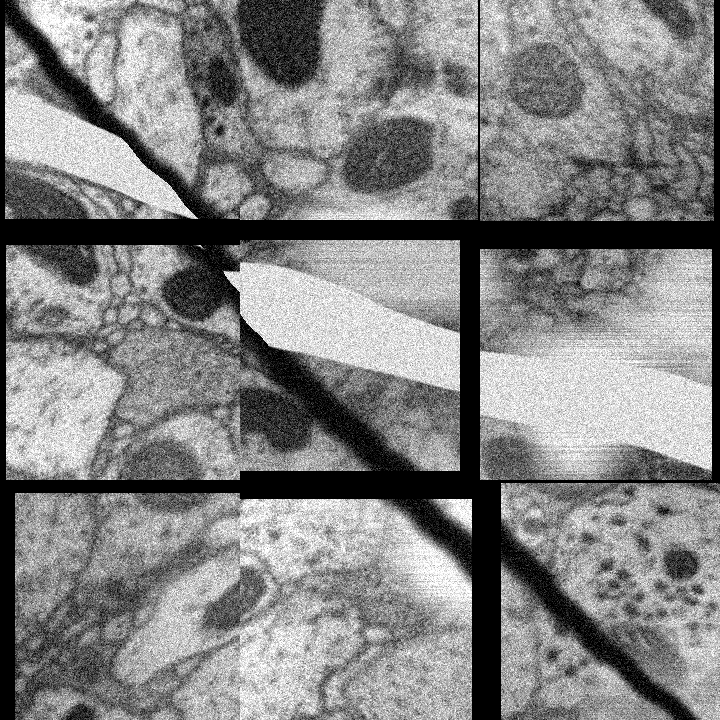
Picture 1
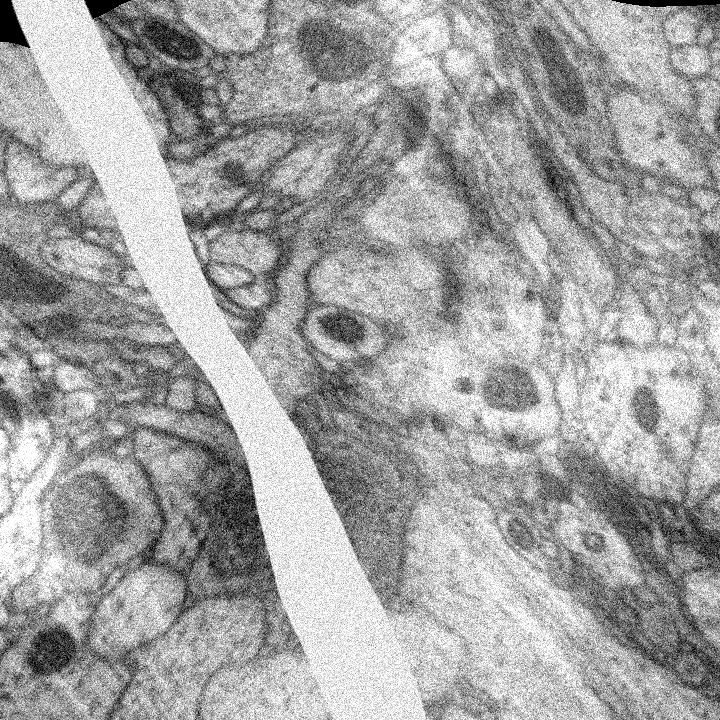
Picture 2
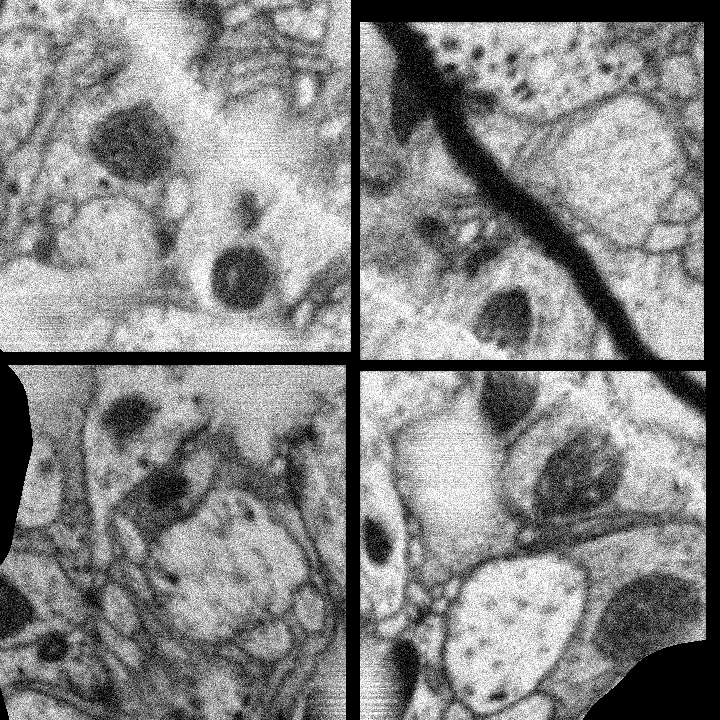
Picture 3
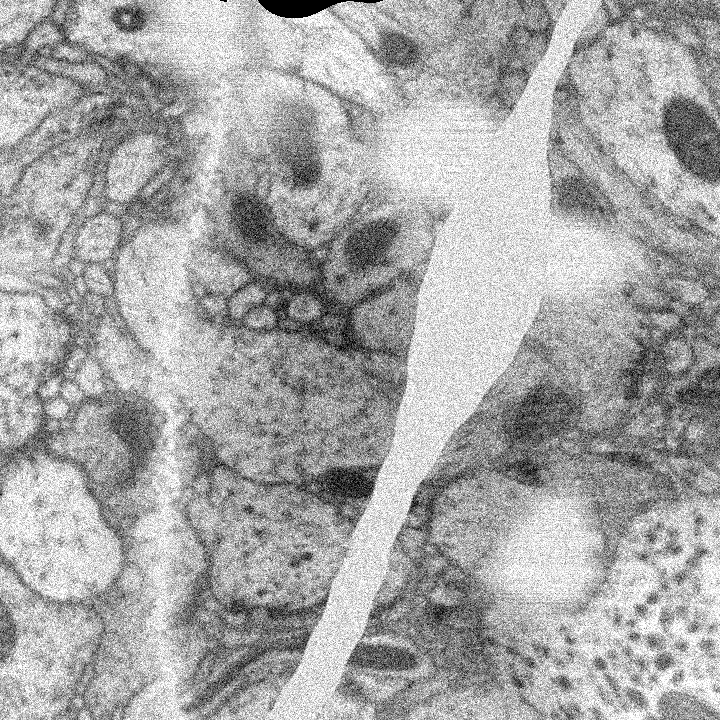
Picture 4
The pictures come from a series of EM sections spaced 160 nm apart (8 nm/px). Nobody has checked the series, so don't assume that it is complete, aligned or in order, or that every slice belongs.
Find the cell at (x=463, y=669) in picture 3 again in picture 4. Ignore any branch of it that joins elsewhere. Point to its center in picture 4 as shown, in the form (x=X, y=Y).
(x=43, y=517)

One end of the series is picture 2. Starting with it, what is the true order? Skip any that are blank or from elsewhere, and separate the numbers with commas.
2, 3, 1, 4

